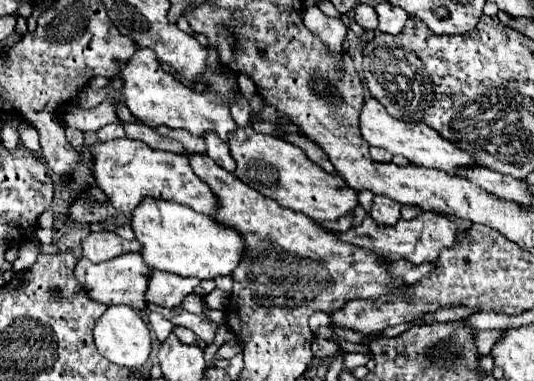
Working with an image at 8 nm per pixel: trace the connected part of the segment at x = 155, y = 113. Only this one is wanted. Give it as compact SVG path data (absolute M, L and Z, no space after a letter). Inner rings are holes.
M140 47L134 57L128 59L128 63L118 63L120 73L118 77L122 79L122 95L124 101L134 117L138 121L158 127L158 125L168 125L172 129L188 129L192 135L204 135L206 131L216 131L218 135L228 135L230 131L236 129L234 119L230 115L230 109L224 103L210 101L204 93L194 91L192 87L186 87L182 81L166 73L158 59L156 53L148 47Z

